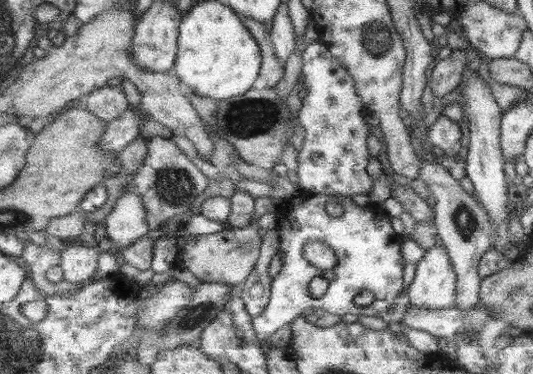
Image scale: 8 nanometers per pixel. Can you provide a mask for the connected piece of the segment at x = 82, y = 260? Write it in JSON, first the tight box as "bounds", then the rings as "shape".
{"bounds":[60,241,100,283],"shape":[[[79,241],[68,244],[67,248],[62,251],[60,268],[64,271],[64,279],[71,283],[83,283],[87,279],[91,279],[97,273],[100,253],[97,248],[89,247]]]}

